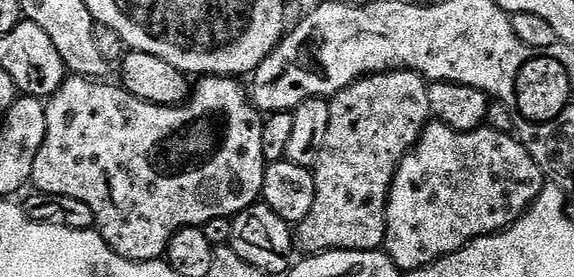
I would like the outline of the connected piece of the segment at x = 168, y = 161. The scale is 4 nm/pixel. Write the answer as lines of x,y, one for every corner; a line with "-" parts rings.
75,74
69,75
65,79
64,84
57,90
55,94
50,97
46,104
46,138
42,142
42,146
38,150
38,158
34,158
34,170
32,171
31,183
36,184
35,191
37,193
45,192
46,194
58,194
59,196
65,196
66,198
78,198
78,202
86,202
86,206
90,206
90,210
94,210
94,218
96,219
94,228
95,231
100,233
100,236
107,242
110,247
113,248
117,254
127,260
159,260
167,253
168,246
171,240
176,236
177,232
183,230
183,228
200,228
201,226
207,226
211,220
220,220
225,218
231,218
237,216
239,212
244,212
251,204
257,203
261,199
264,191
264,169
266,167
266,161
264,158
264,151
262,150
262,134
264,133
264,120
261,113
252,104
249,99
249,93
246,91
245,85
241,83
239,79
231,76
205,76
195,81
194,87
191,89
190,95
183,104
151,104
146,102
142,98
138,98
134,94
130,94
119,83
113,82
113,84
104,84
103,79
89,78
86,76
78,76

